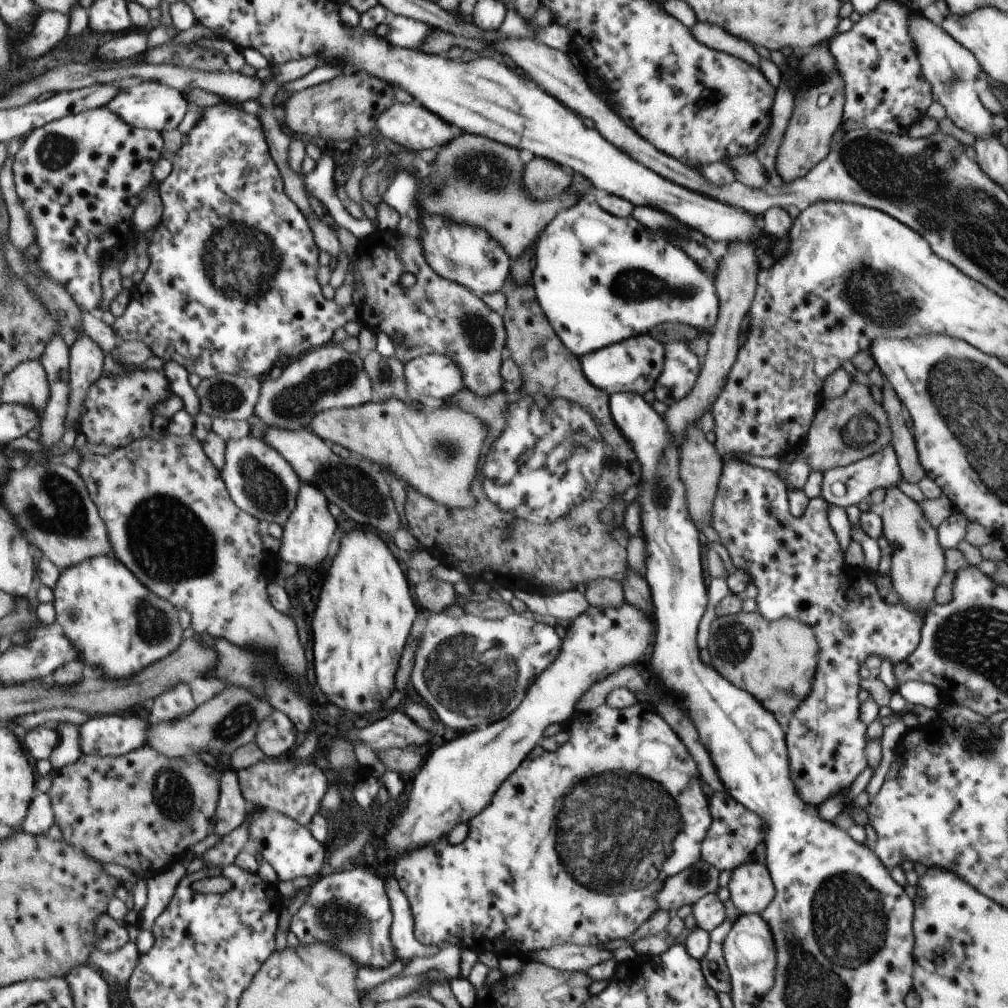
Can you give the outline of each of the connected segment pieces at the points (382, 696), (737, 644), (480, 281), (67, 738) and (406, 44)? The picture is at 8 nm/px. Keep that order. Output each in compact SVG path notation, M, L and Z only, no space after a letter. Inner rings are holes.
M348 528L340 552L334 558L332 568L328 570L326 586L314 620L314 630L316 630L314 644L316 644L316 668L318 668L316 674L330 702L358 714L376 710L378 704L384 702L394 690L394 674L398 670L398 660L402 648L406 646L414 620L416 620L416 606L410 596L408 580L384 540L376 536L374 530L370 528Z
M757 610L722 616L712 621L708 652L714 668L733 685L745 689L774 714L790 718L810 694L820 662L816 631L802 621L785 618L770 622Z
M432 216L432 218L422 218L420 230L422 230L420 239L426 260L442 277L469 288L479 297L482 294L492 294L505 289L511 259L502 248L502 244L498 244L492 238L488 229L472 228L468 224L446 226L438 216Z
M60 722L57 729L60 742L51 758L55 771L77 764L85 755L82 748L82 725Z
M405 16L388 17L388 34L384 37L393 46L400 48L418 48L428 32L428 26L423 22L406 18Z

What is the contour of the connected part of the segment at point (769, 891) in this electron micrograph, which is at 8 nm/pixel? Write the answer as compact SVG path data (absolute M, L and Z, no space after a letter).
M756 861L736 867L727 887L729 899L740 915L764 912L777 896L777 886L768 866Z

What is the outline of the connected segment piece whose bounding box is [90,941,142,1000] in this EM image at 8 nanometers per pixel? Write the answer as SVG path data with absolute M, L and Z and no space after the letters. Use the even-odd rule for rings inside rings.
M131 942L118 950L118 952L106 952L105 950L96 949L90 956L90 964L94 964L95 967L102 968L102 972L106 973L106 976L119 984L119 988L126 990L126 1000L131 1000L129 997L129 986L132 975L138 965L142 953L138 950L138 944Z

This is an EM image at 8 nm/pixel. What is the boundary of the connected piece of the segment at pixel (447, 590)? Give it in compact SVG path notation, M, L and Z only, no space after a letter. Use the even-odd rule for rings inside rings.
M428 578L421 580L414 587L414 596L420 607L433 613L445 611L448 607L458 605L454 584L446 580Z

